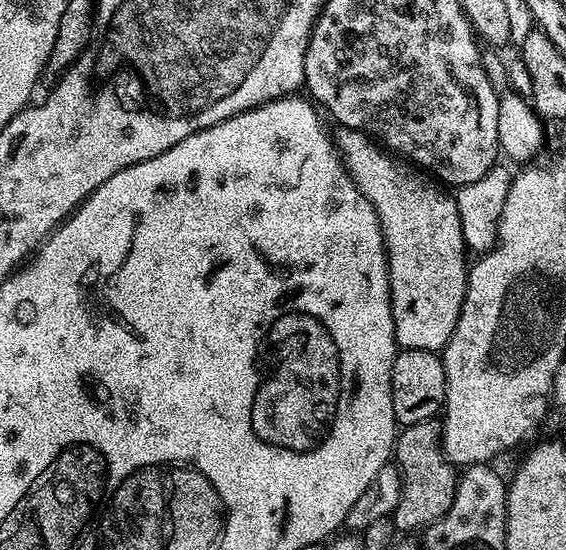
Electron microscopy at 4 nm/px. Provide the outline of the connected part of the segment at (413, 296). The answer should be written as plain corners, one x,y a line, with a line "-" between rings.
350,129
338,133
343,164
379,215
387,246
395,342
403,349
442,352
461,313
469,270
454,198
446,195
442,186
434,187
410,162
388,153
371,136

